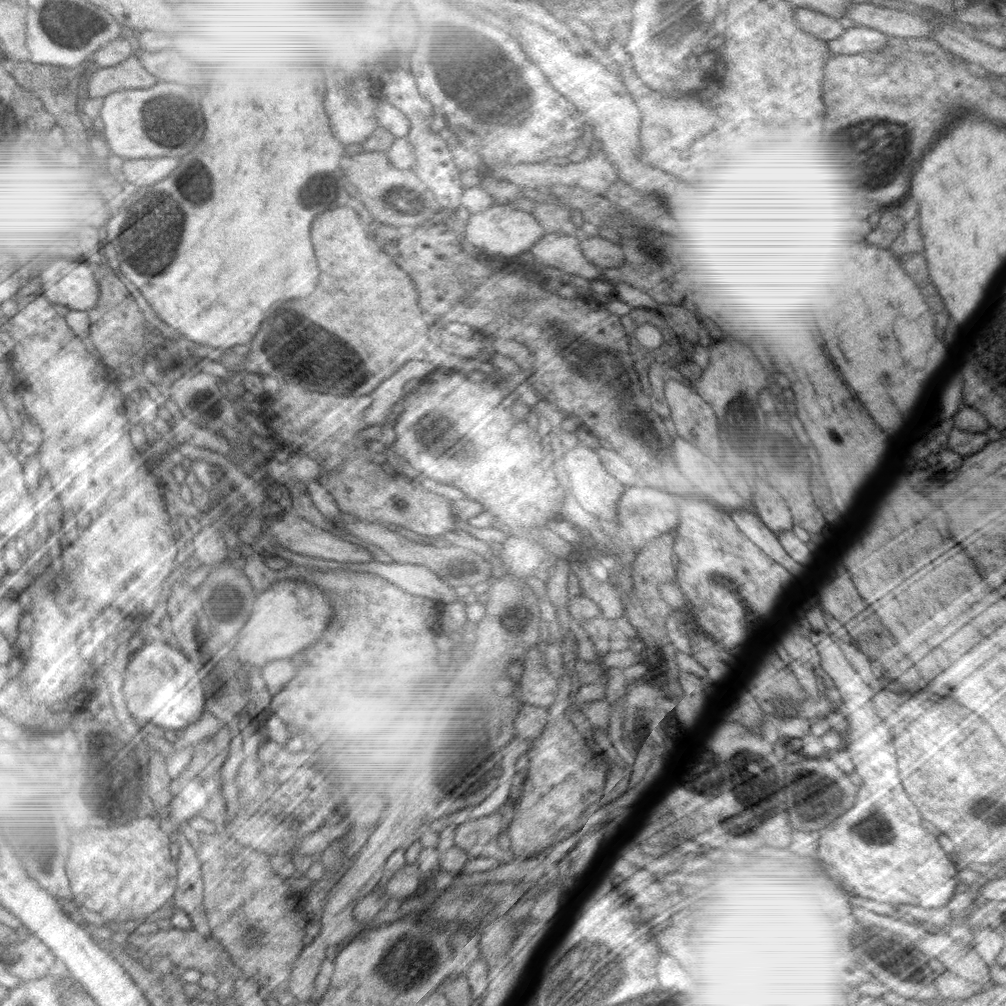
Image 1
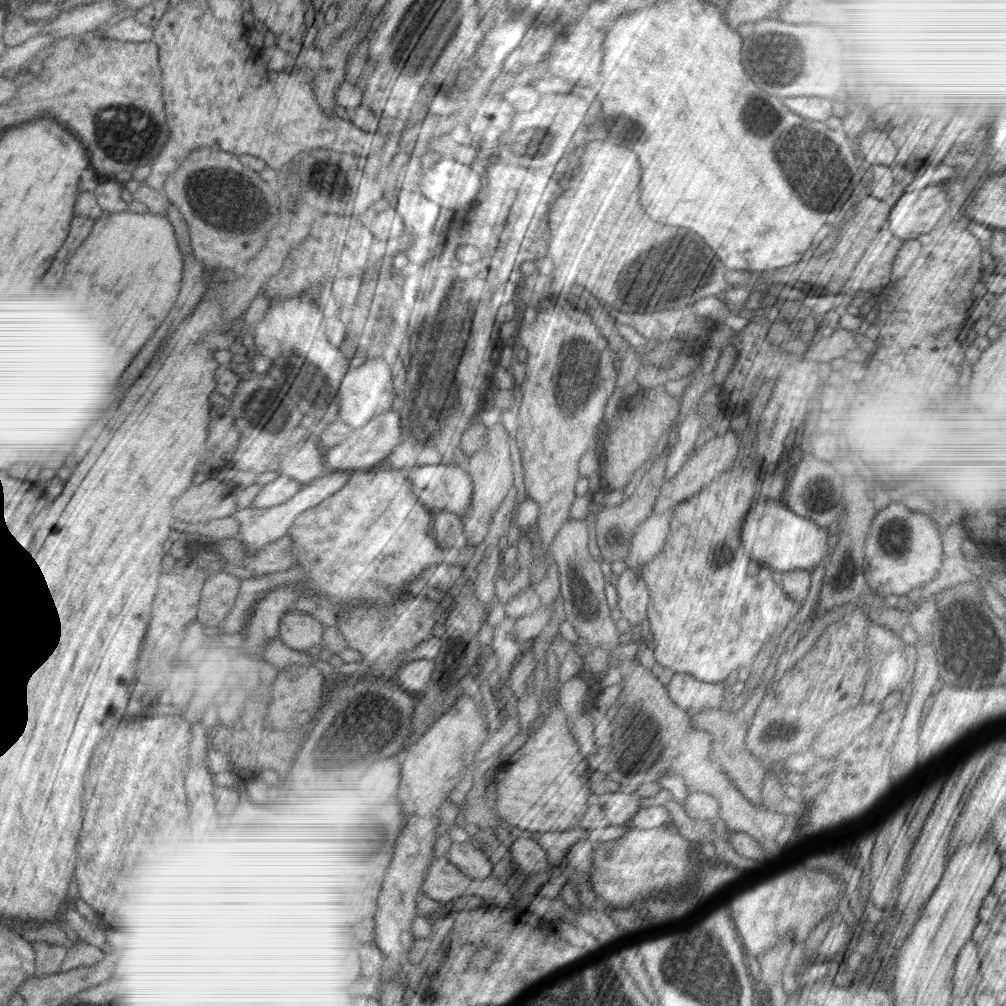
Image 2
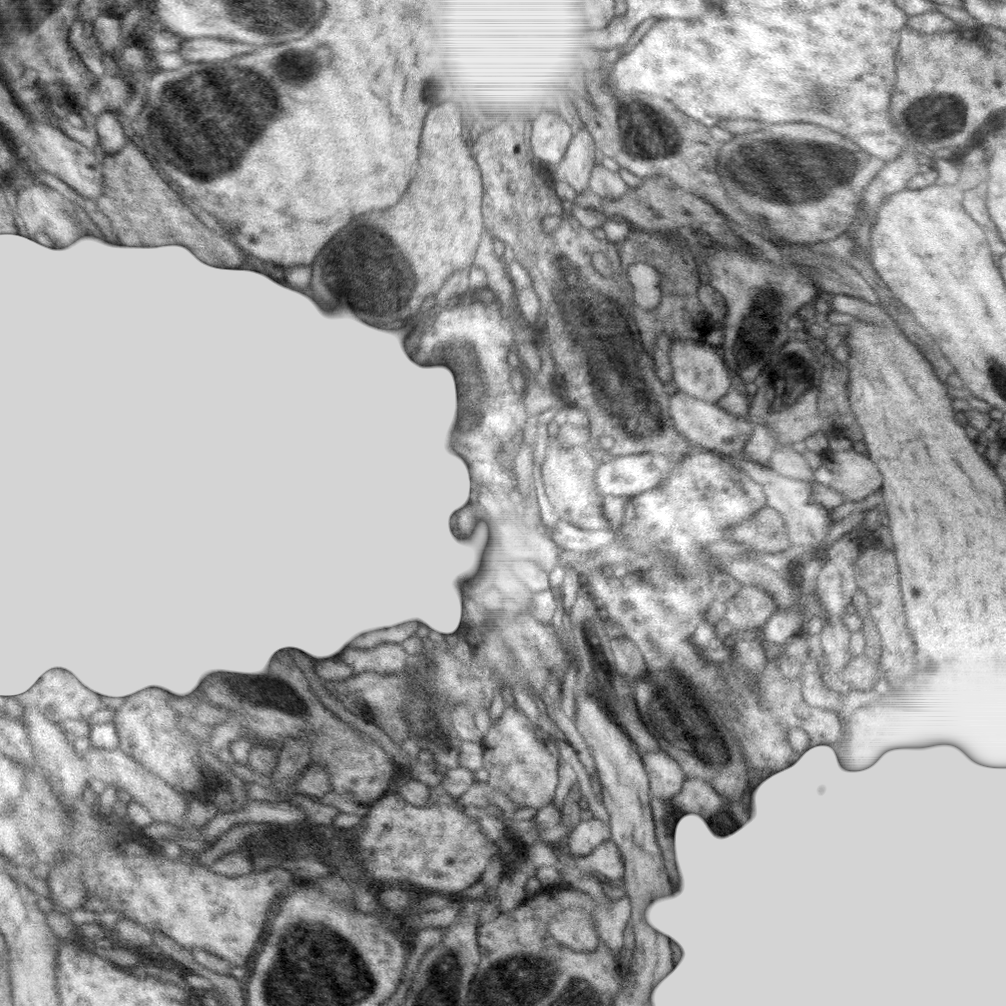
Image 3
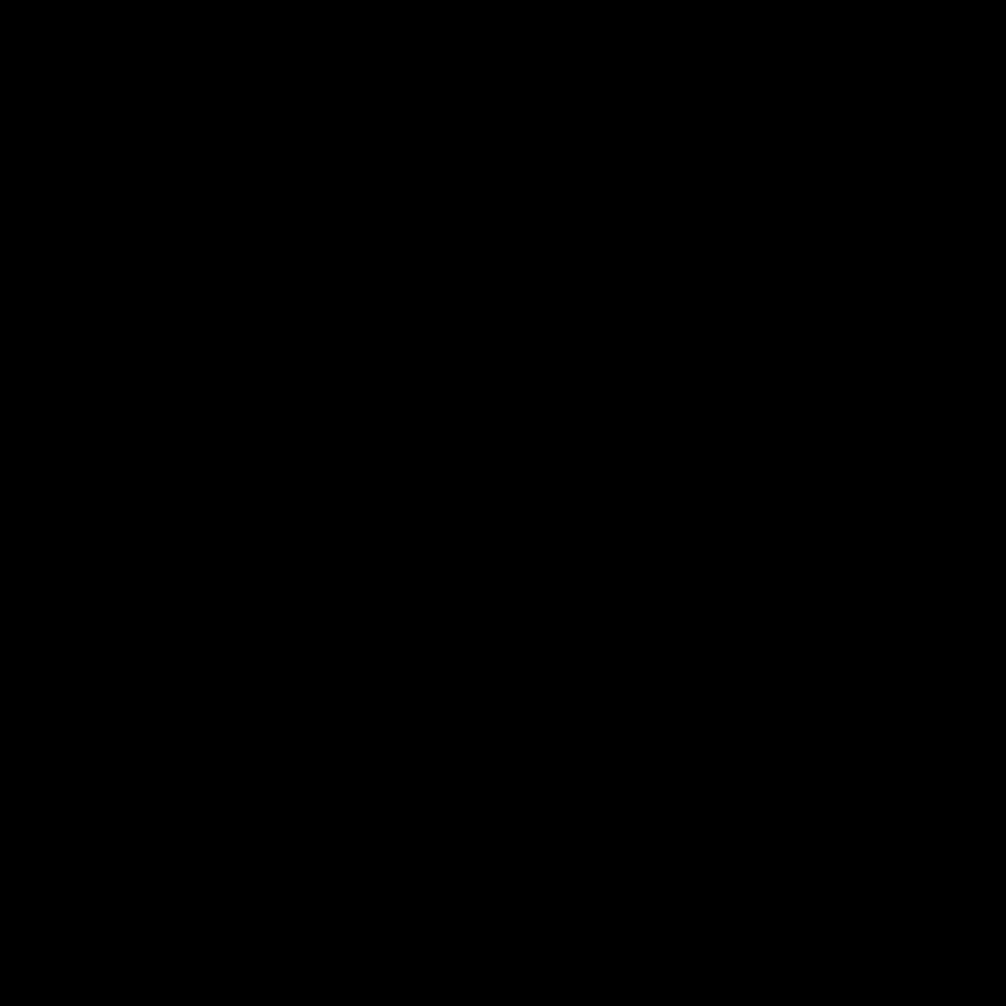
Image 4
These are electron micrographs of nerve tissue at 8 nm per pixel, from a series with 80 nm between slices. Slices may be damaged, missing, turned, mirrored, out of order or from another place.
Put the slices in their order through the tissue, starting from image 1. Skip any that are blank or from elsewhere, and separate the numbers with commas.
1, 2, 3

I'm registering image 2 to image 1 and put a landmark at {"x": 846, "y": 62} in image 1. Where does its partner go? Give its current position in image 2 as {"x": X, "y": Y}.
{"x": 146, "y": 48}

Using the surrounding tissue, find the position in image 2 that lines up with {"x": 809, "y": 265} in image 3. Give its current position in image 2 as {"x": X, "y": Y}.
{"x": 232, "y": 301}

